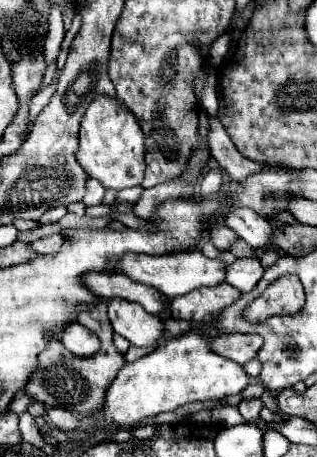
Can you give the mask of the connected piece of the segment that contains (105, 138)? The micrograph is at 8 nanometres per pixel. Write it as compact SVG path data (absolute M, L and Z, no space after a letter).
M97 97L83 115L81 129L79 129L79 147L77 147L77 161L83 171L99 179L105 189L127 189L137 187L143 181L145 173L145 135L137 125L137 119L129 115L125 105L117 103L117 99Z

